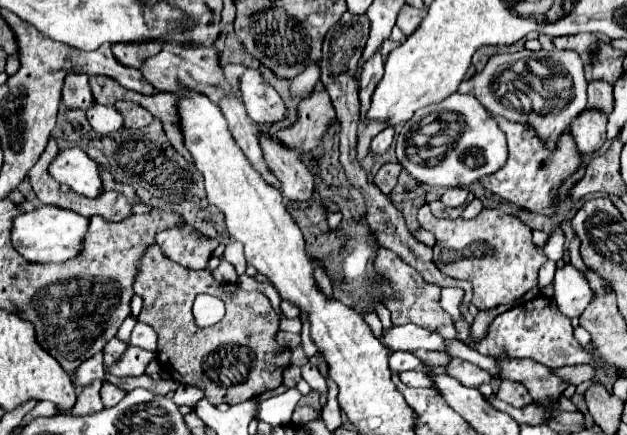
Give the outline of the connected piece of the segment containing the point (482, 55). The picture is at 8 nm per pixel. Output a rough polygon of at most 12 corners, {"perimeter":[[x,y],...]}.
{"perimeter":[[484,46],[474,54],[472,64],[482,72],[490,56],[500,54],[500,46]]}

